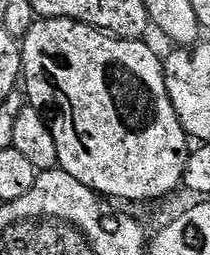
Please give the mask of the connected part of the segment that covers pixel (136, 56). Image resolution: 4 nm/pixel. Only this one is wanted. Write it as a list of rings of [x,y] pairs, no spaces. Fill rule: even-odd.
[[[66,19],[60,23],[56,20],[42,20],[40,23],[37,23],[41,25],[32,26],[32,24],[30,24],[23,37],[23,44],[21,46],[23,93],[27,98],[28,104],[40,111],[45,111],[45,101],[57,101],[57,105],[61,105],[61,121],[54,119],[57,123],[57,127],[52,130],[53,139],[57,145],[58,166],[63,172],[74,176],[79,183],[83,183],[93,189],[94,192],[100,194],[102,197],[106,199],[116,199],[118,202],[155,200],[176,190],[178,186],[182,184],[187,158],[191,152],[191,145],[187,140],[184,130],[181,129],[181,123],[177,113],[172,109],[168,89],[165,86],[165,67],[162,58],[160,56],[157,58],[156,55],[149,50],[152,48],[150,48],[144,40],[131,41],[121,39],[117,45],[113,45],[113,40],[101,41],[101,37],[91,37],[91,32],[88,30],[72,29],[72,23],[72,20]],[[131,69],[137,69],[139,75],[143,77],[143,81],[131,81],[131,77],[133,77],[133,71],[131,71]]]

